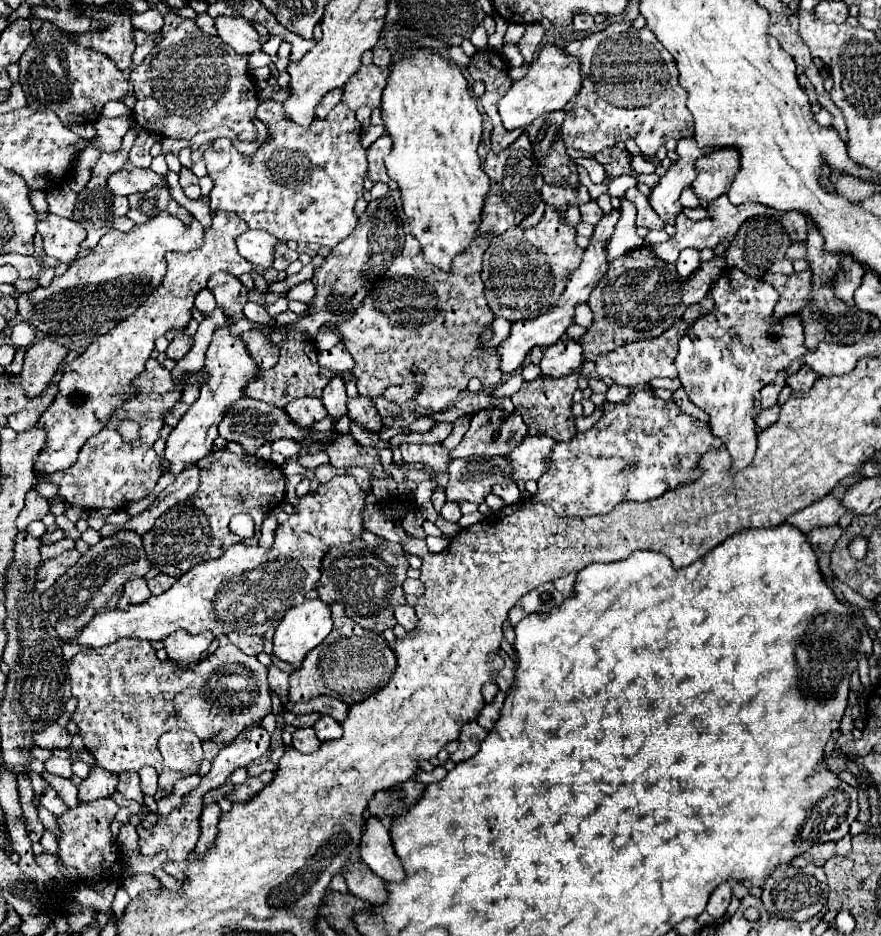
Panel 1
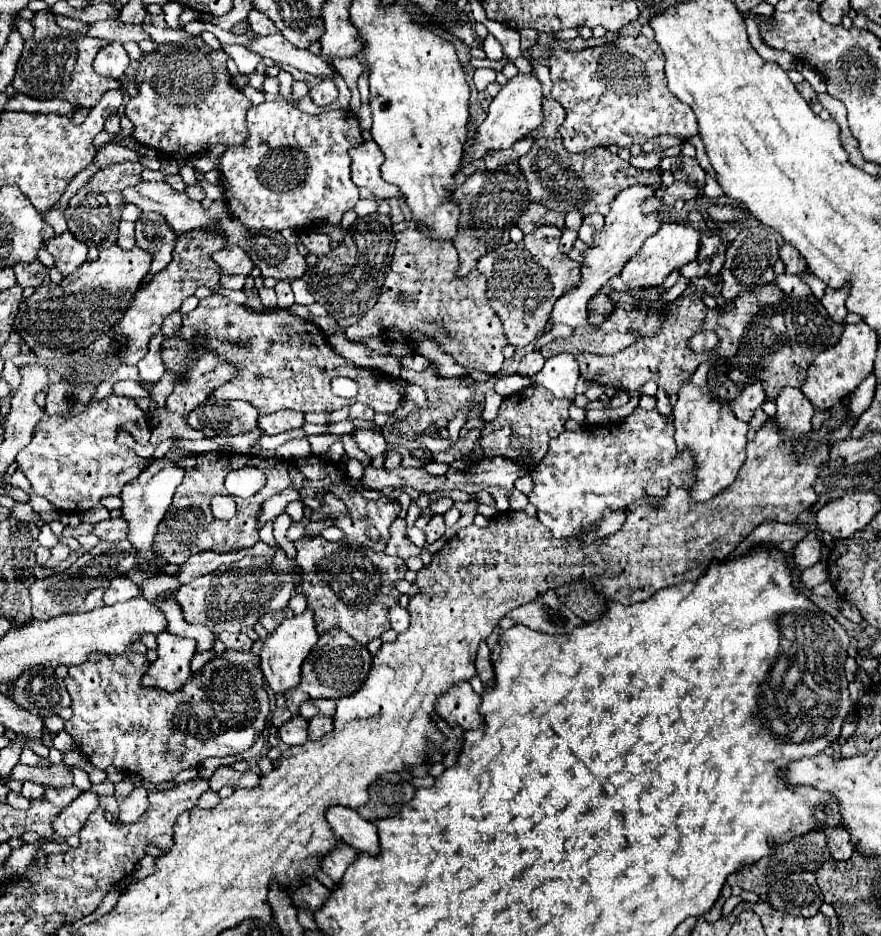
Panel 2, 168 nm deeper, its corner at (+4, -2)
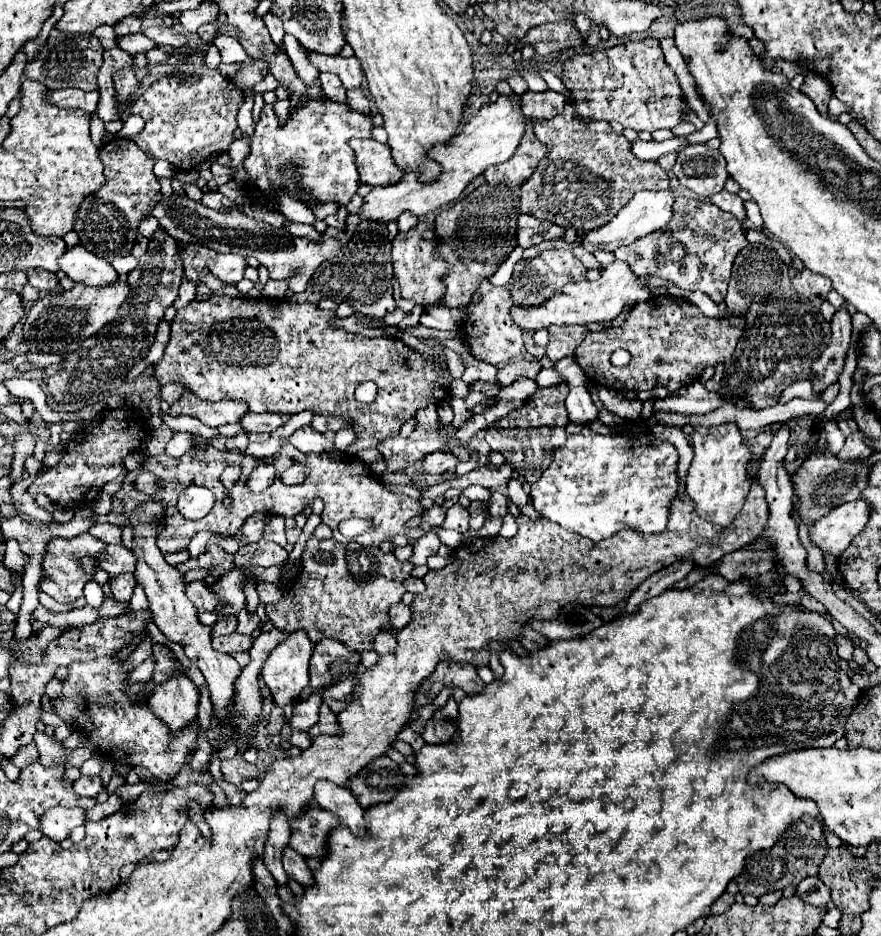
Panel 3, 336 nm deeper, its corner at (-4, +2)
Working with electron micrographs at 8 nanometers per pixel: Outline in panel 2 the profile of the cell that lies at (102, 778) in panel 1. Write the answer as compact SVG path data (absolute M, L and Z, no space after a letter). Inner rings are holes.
M92 790L82 792L76 800L72 800L72 804L68 808L62 810L62 814L56 816L54 820L54 830L60 836L72 836L78 834L80 828L84 826L84 820L88 820L88 816L98 808L98 794L94 794Z

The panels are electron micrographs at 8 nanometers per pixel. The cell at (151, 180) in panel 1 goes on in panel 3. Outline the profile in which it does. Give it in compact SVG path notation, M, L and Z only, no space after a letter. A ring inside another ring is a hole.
M176 194L172 198L164 198L156 204L152 210L152 216L158 218L160 226L182 244L202 244L216 252L232 252L242 256L254 256L258 258L260 266L268 268L268 274L272 280L288 280L288 286L292 292L304 292L308 280L312 278L314 270L330 260L348 240L338 238L340 232L336 228L328 228L328 232L322 234L320 240L308 240L308 238L296 238L288 234L282 228L274 228L266 222L252 220L242 214L242 210L230 210L230 212L216 212L206 208L202 202L194 202L190 198L178 198Z

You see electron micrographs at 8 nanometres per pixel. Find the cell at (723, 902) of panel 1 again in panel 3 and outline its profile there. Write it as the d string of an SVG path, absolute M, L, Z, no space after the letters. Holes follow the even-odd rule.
M732 880L732 882L728 884L728 888L724 890L724 894L710 906L710 908L712 908L712 914L724 914L724 912L732 906L736 892L738 892L738 888L736 888L736 882Z

